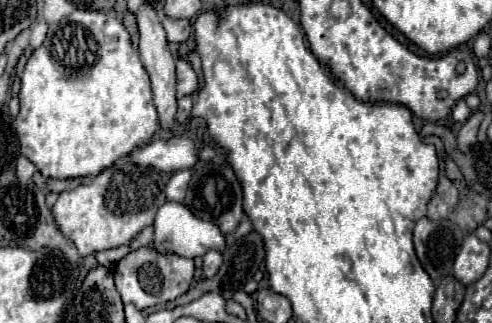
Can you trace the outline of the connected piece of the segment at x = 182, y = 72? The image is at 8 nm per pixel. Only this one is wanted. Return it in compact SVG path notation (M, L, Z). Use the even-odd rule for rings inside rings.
M177 58L175 68L177 68L177 72L175 72L177 74L177 98L193 94L197 88L197 76L195 76L191 64L183 58Z

